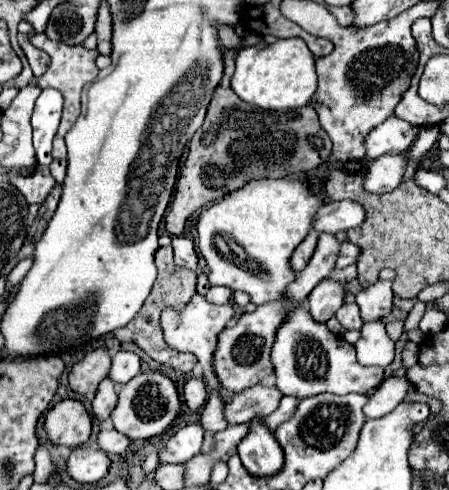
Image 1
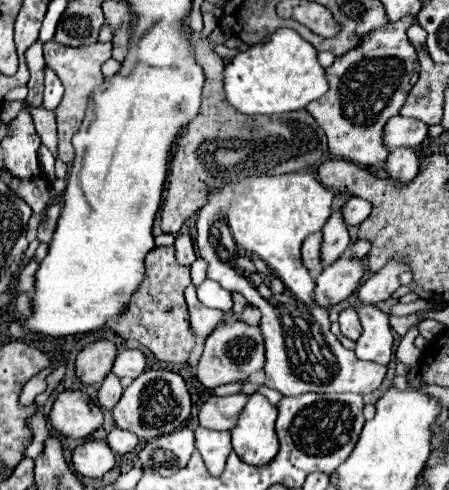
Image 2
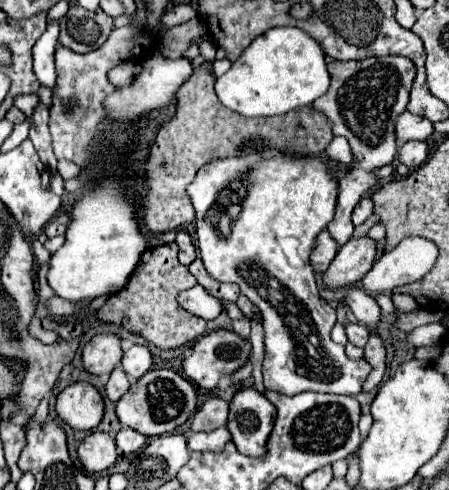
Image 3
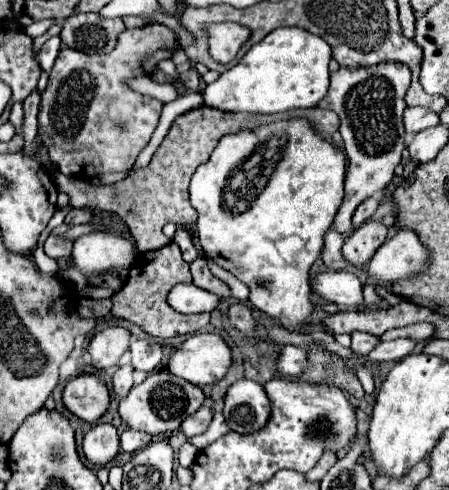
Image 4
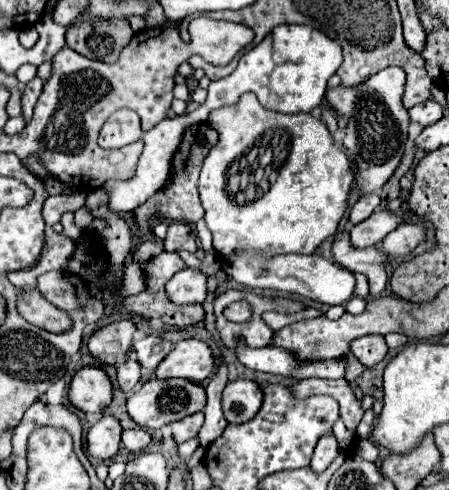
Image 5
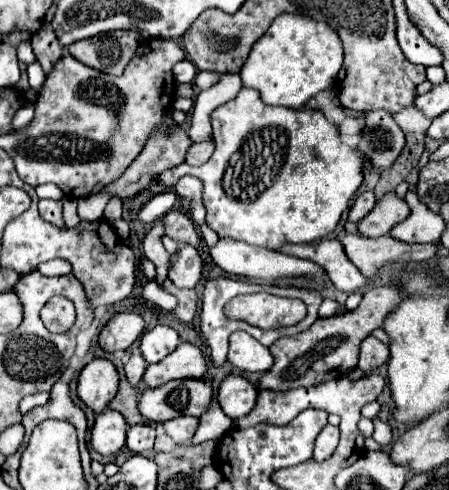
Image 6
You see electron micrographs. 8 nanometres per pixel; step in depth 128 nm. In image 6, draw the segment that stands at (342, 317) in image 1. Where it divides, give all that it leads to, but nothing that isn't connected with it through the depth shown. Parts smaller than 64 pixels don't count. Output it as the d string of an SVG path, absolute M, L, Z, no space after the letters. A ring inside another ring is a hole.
M368 336L360 344L360 362L358 362L358 368L362 372L372 372L372 370L380 368L388 360L388 356L390 356L388 346L384 342Z

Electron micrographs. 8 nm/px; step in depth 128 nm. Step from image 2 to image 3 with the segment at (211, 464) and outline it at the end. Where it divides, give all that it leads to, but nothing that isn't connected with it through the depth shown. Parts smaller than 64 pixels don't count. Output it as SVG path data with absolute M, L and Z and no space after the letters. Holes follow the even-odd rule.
M216 428L212 432L198 432L198 434L192 434L188 438L188 448L190 450L212 450L212 452L218 452L224 448L224 444L230 440L230 432L228 428Z

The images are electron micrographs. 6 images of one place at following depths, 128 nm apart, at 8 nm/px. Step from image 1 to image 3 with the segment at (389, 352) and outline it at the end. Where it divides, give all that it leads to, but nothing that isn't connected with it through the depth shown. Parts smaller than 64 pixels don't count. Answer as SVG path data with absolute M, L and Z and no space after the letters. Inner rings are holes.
M354 286L342 288L342 292L344 292L344 302L352 308L356 318L368 326L376 326L376 322L380 318L380 308L378 308L376 300L368 292L354 288ZM372 332L370 340L368 340L366 348L364 348L364 354L366 354L364 358L368 360L368 364L372 364L372 372L370 372L368 380L364 382L364 390L368 392L368 390L376 388L376 386L382 382L384 368L386 368L386 364L384 364L384 360L386 360L386 352L384 352L384 344L382 344L382 340L378 338L378 334Z

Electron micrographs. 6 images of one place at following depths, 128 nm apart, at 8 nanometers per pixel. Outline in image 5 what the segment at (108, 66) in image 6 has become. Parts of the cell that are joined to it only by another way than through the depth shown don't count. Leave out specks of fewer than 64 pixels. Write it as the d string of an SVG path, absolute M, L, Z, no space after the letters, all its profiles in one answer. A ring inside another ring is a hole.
M90 18L68 30L66 44L90 60L114 64L120 58L122 48L130 44L132 34L128 20Z

